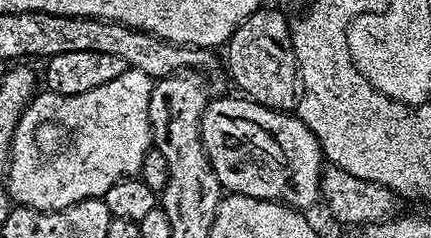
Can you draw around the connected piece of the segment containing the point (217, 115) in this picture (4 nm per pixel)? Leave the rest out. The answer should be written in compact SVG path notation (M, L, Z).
M232 95L222 100L210 99L201 119L201 141L222 189L229 194L238 192L260 200L277 200L288 208L309 210L313 203L321 200L323 153L315 134L311 134L300 115L277 112L248 98Z

